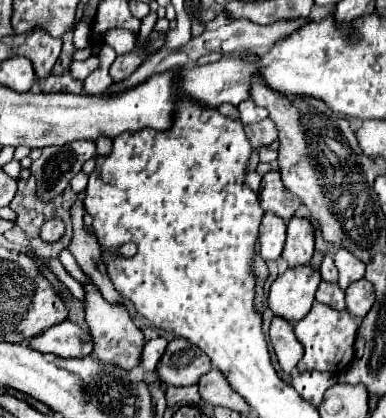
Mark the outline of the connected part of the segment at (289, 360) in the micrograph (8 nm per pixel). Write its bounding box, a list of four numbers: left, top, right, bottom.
[269,317,303,375]

